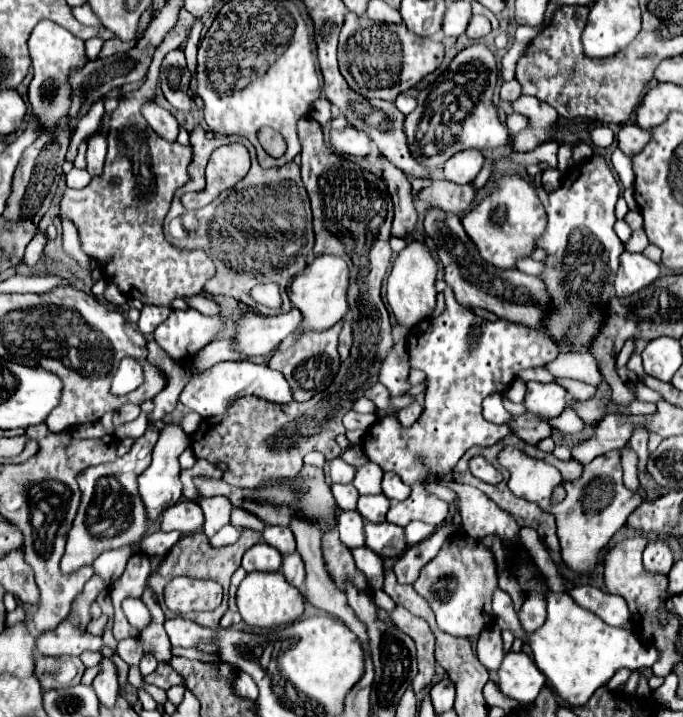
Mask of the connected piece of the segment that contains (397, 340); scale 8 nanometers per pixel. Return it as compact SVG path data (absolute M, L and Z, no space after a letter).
M394 325L392 327L394 347L384 357L380 367L380 383L386 385L392 397L404 395L408 391L408 349L406 349L406 329Z

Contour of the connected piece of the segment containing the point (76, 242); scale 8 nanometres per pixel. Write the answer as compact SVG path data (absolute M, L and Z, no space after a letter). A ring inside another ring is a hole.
M60 215L60 221L62 221L62 235L64 235L64 251L80 265L82 271L92 271L90 257L82 251L80 237L74 223L70 219L64 219L64 215Z

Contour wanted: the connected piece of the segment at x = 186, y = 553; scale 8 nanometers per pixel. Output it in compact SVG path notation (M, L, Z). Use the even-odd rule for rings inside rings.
M244 529L242 535L240 535L240 539L238 539L234 545L228 545L228 547L212 547L202 531L192 533L192 535L184 535L184 537L170 549L170 553L164 557L162 565L158 567L158 571L156 571L156 573L152 575L152 579L150 579L150 585L152 585L152 589L154 589L154 593L156 593L158 603L162 605L162 609L164 609L164 599L162 599L162 597L164 597L164 595L162 595L162 593L164 593L164 587L166 587L174 577L186 575L186 577L192 577L192 579L212 579L212 581L216 581L216 583L220 583L220 585L224 587L224 599L222 599L220 607L216 607L214 611L208 611L208 613L192 613L192 615L180 615L180 617L190 619L190 621L194 621L194 623L200 623L200 625L204 625L204 627L212 627L212 629L218 627L220 617L222 617L222 615L226 613L226 609L228 609L230 577L232 577L232 573L240 567L240 561L242 561L244 551L250 549L252 545L256 545L260 539L262 539L262 535L260 535L258 531Z

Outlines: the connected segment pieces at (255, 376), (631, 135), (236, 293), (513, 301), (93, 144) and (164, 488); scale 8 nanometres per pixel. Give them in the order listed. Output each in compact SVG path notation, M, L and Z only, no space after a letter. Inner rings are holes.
M224 361L202 373L192 375L180 395L180 403L190 411L200 413L202 417L220 417L220 415L224 415L224 411L228 411L228 407L236 399L246 397L246 395L256 395L256 397L268 399L272 403L292 403L294 401L284 375L270 369L268 365L256 365L252 361L244 361L244 363Z
M624 125L618 131L618 147L626 153L626 155L636 155L638 151L642 151L648 141L652 139L648 129L640 129L638 125Z
M202 129L192 131L190 145L194 151L194 161L188 167L192 181L176 191L170 213L164 219L164 235L172 245L176 245L180 249L200 247L212 257L212 261L216 263L216 275L206 283L206 287L204 287L206 293L234 297L236 301L248 305L252 311L266 315L266 317L288 313L292 309L292 303L286 295L286 289L292 283L292 279L296 275L300 275L300 271L304 271L304 267L308 265L306 257L314 247L312 211L310 211L310 201L308 201L306 189L304 189L302 179L300 179L300 167L292 161L292 163L286 163L284 167L262 169L258 165L254 147L250 145L248 151L252 155L252 167L250 167L248 175L242 181L238 181L234 185L234 189L222 193L208 207L188 213L182 205L182 195L188 191L204 189L206 163L208 163L212 151L224 143L232 143L232 139L230 137L206 139ZM256 195L258 195L258 199L256 199ZM268 197L270 197L270 223L266 223L268 221L266 217L264 217L264 221L262 221L262 217L252 219L250 217L250 203L256 203L256 207L260 207L260 211L262 211L262 207L264 207L264 211L268 211ZM186 215L190 215L188 217L190 221L178 223L178 231L174 233L172 221L184 219ZM270 281L280 285L282 301L284 301L276 313L274 313L274 309L268 309L268 307L262 307L262 305L250 301L250 289L258 283L270 283Z
M426 211L424 231L436 231L434 241L438 247L438 257L444 265L444 281L454 289L456 299L464 307L482 307L508 321L540 329L542 315L548 307L548 295L538 277L526 275L518 269L492 267L490 263L484 267L484 259L480 259L476 245L468 239L468 233L456 215L444 215L444 211Z
M94 133L94 135L88 139L88 153L86 153L88 173L90 173L92 177L102 175L104 159L106 159L106 135Z
M166 425L160 431L160 439L152 451L152 463L150 467L138 477L138 491L142 497L142 503L146 507L146 515L148 515L148 523L154 523L158 519L158 515L168 509L170 505L178 503L178 499L182 497L182 483L180 483L180 463L178 463L178 455L190 447L190 437L180 429L180 425Z

